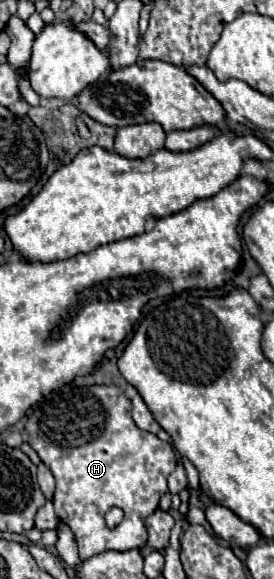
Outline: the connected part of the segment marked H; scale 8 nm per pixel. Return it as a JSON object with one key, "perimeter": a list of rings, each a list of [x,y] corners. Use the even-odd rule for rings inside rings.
{"perimeter":[[[91,385],[91,387],[63,387],[41,403],[27,419],[25,429],[29,433],[29,445],[37,451],[41,461],[51,469],[57,489],[53,497],[57,517],[69,525],[73,531],[81,559],[91,559],[93,555],[105,551],[131,551],[141,549],[147,543],[145,535],[145,515],[153,513],[159,505],[159,497],[167,491],[167,477],[177,465],[175,451],[169,443],[161,441],[157,435],[141,431],[131,417],[131,401],[125,397],[123,389],[115,385]],[[113,507],[123,509],[125,517],[117,527],[107,527],[105,513]]]}

